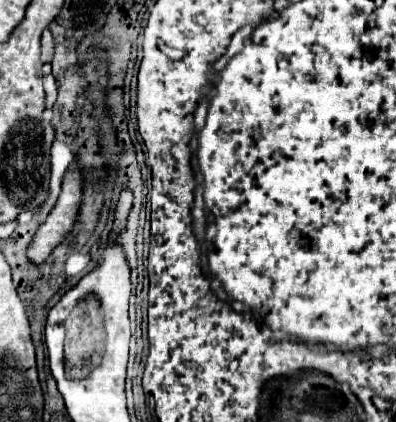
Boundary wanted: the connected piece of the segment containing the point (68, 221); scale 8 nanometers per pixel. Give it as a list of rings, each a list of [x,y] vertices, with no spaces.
[[[73,162],[67,168],[65,180],[63,180],[63,190],[61,196],[55,204],[55,208],[49,212],[45,224],[37,230],[33,244],[27,252],[27,256],[31,258],[31,262],[39,264],[45,262],[45,258],[51,254],[51,250],[61,242],[63,234],[67,234],[75,220],[77,220],[77,208],[81,202],[81,176],[79,176],[79,168]]]

